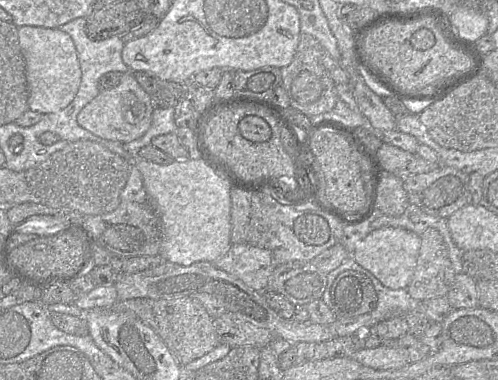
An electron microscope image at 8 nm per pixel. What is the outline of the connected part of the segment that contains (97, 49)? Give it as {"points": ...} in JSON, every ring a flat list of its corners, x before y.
{"points":[[78,18,68,22,65,25,57,27,59,30,69,34,74,41,77,49,79,63,82,71,82,80,79,91,74,98,72,105,72,113,75,111,78,115,80,111,93,101,100,93,100,79,109,72,130,73,129,67,123,62,122,51,126,44,122,36,114,36,102,41,95,41,88,37,86,32,87,19]]}

